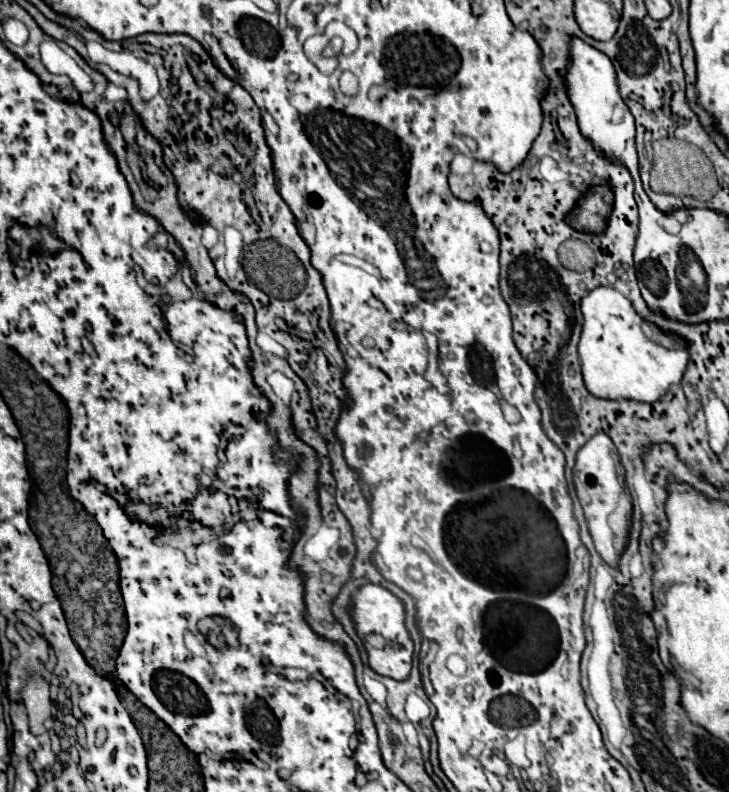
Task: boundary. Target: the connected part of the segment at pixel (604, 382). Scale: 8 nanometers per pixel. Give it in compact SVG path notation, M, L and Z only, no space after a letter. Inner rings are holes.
M599 286L591 290L583 300L581 300L581 314L583 314L583 330L579 338L579 360L581 360L581 370L583 370L583 380L587 390L605 400L635 400L635 402L655 402L663 394L669 392L671 386L679 384L683 378L683 372L689 362L689 352L685 348L677 350L665 350L653 342L649 342L643 332L641 324L643 318L633 310L631 302L617 292L611 286Z

